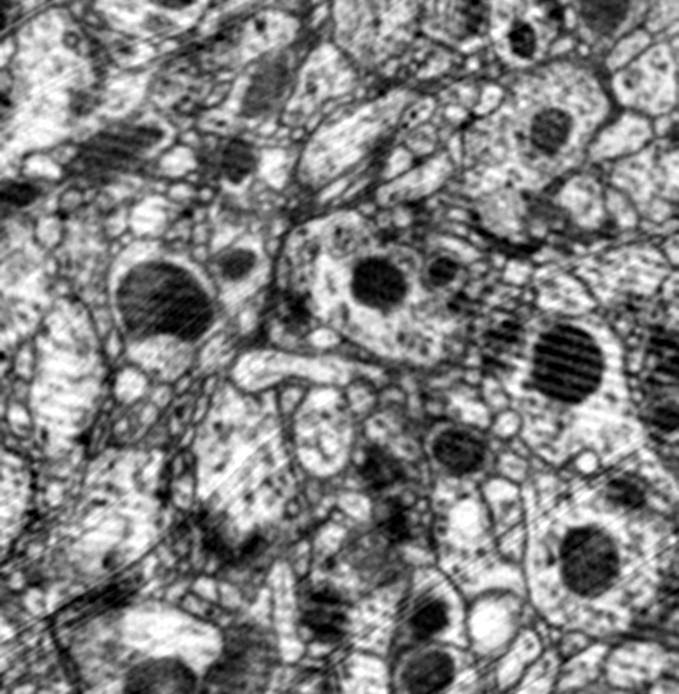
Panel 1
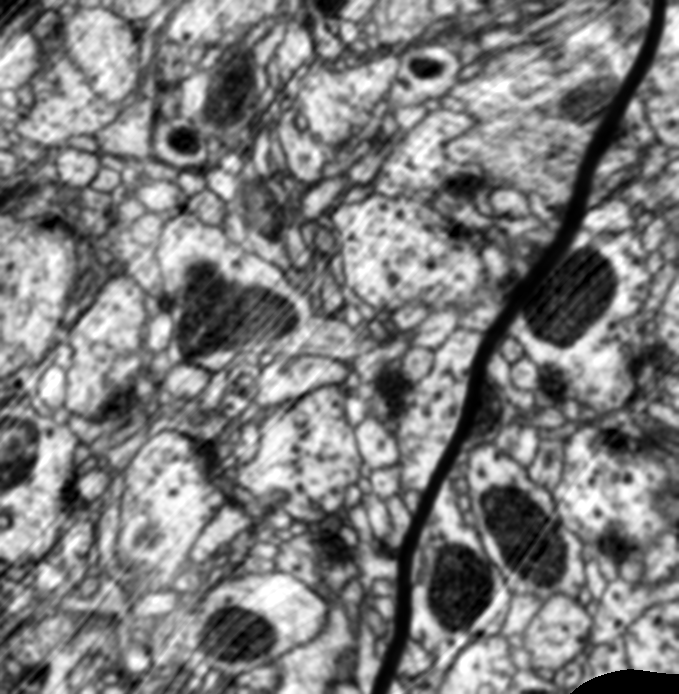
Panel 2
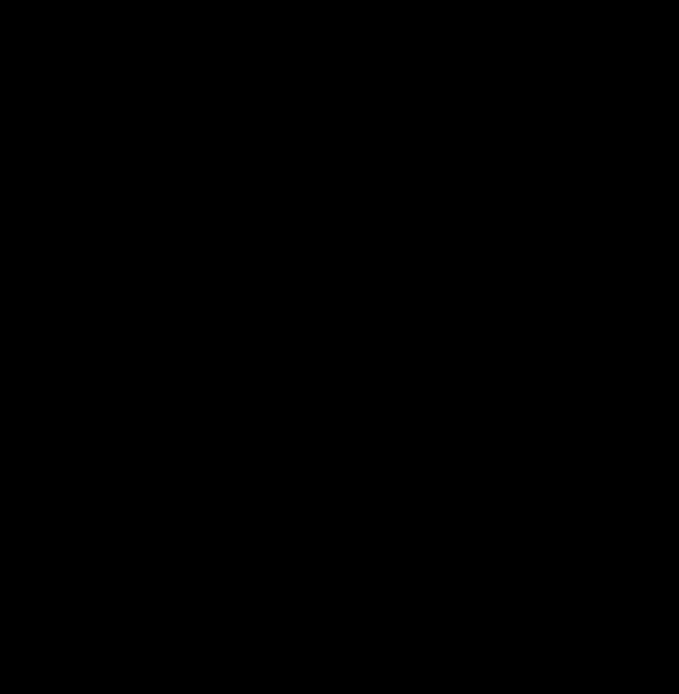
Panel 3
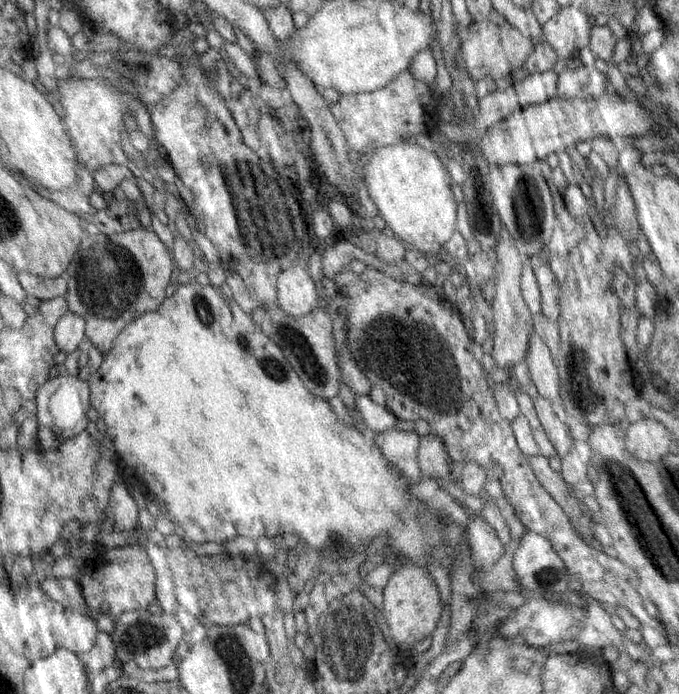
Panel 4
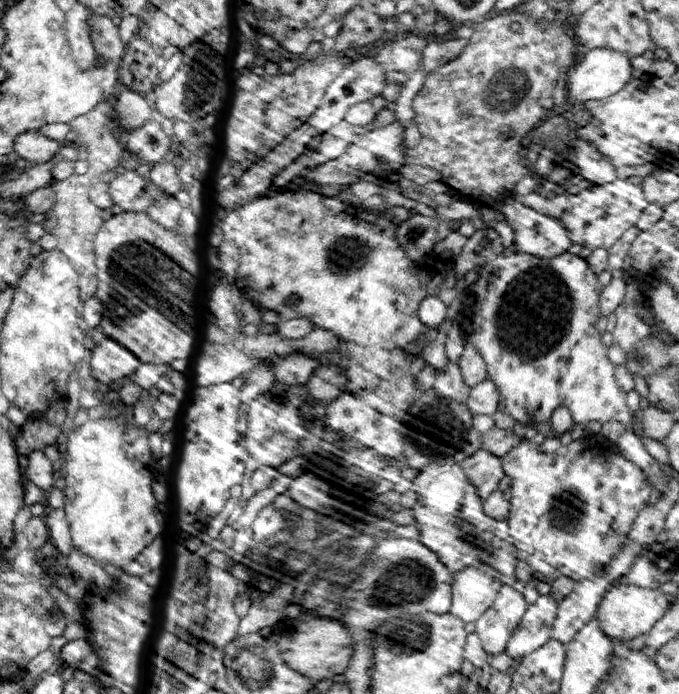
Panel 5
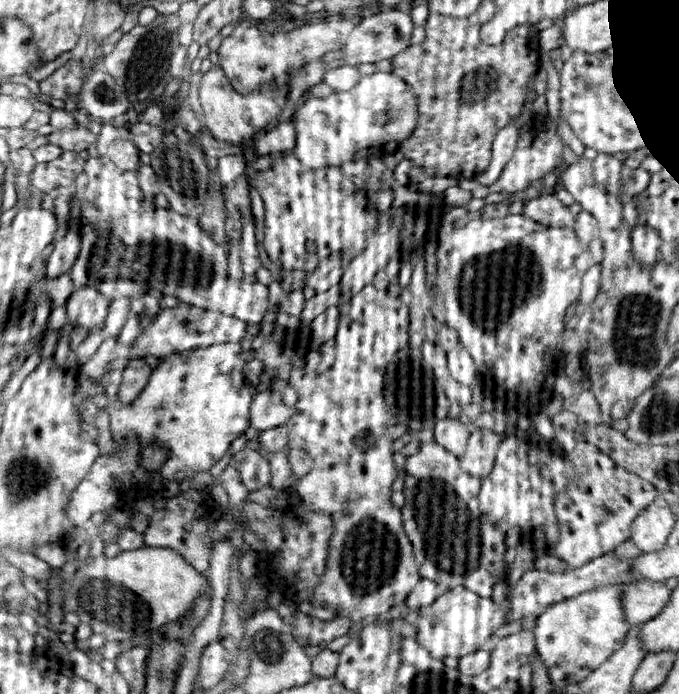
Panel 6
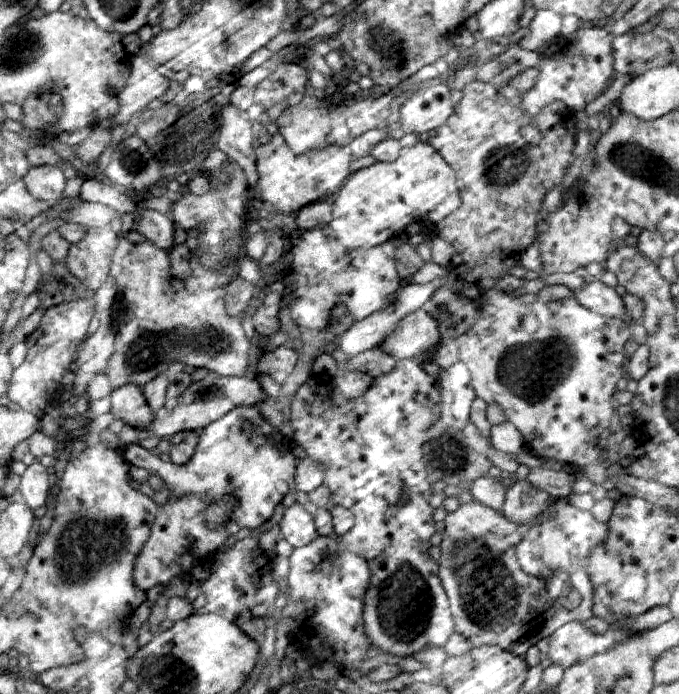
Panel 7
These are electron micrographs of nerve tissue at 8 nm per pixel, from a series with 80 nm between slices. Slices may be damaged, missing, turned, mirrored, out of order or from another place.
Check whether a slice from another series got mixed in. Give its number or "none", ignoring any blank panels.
4

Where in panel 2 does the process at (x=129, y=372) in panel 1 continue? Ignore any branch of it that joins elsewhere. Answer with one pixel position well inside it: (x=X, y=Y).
(x=186, y=382)

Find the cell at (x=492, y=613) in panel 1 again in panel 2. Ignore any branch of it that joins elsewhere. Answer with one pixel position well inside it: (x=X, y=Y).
(x=524, y=608)

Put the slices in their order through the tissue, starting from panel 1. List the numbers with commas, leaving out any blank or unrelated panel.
1, 5, 2, 6, 7

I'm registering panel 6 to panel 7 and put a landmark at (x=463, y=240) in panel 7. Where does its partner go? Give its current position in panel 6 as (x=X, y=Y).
(x=422, y=161)

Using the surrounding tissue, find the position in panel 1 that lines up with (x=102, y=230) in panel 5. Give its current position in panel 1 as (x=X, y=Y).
(x=108, y=263)

